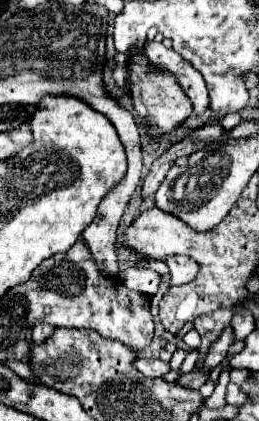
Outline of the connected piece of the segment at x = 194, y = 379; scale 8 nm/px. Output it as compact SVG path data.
M194 369L194 371L190 371L190 373L186 373L186 375L180 375L180 383L182 385L186 385L186 387L192 387L192 389L200 389L200 385L204 385L206 381L208 381L208 371L206 369Z

